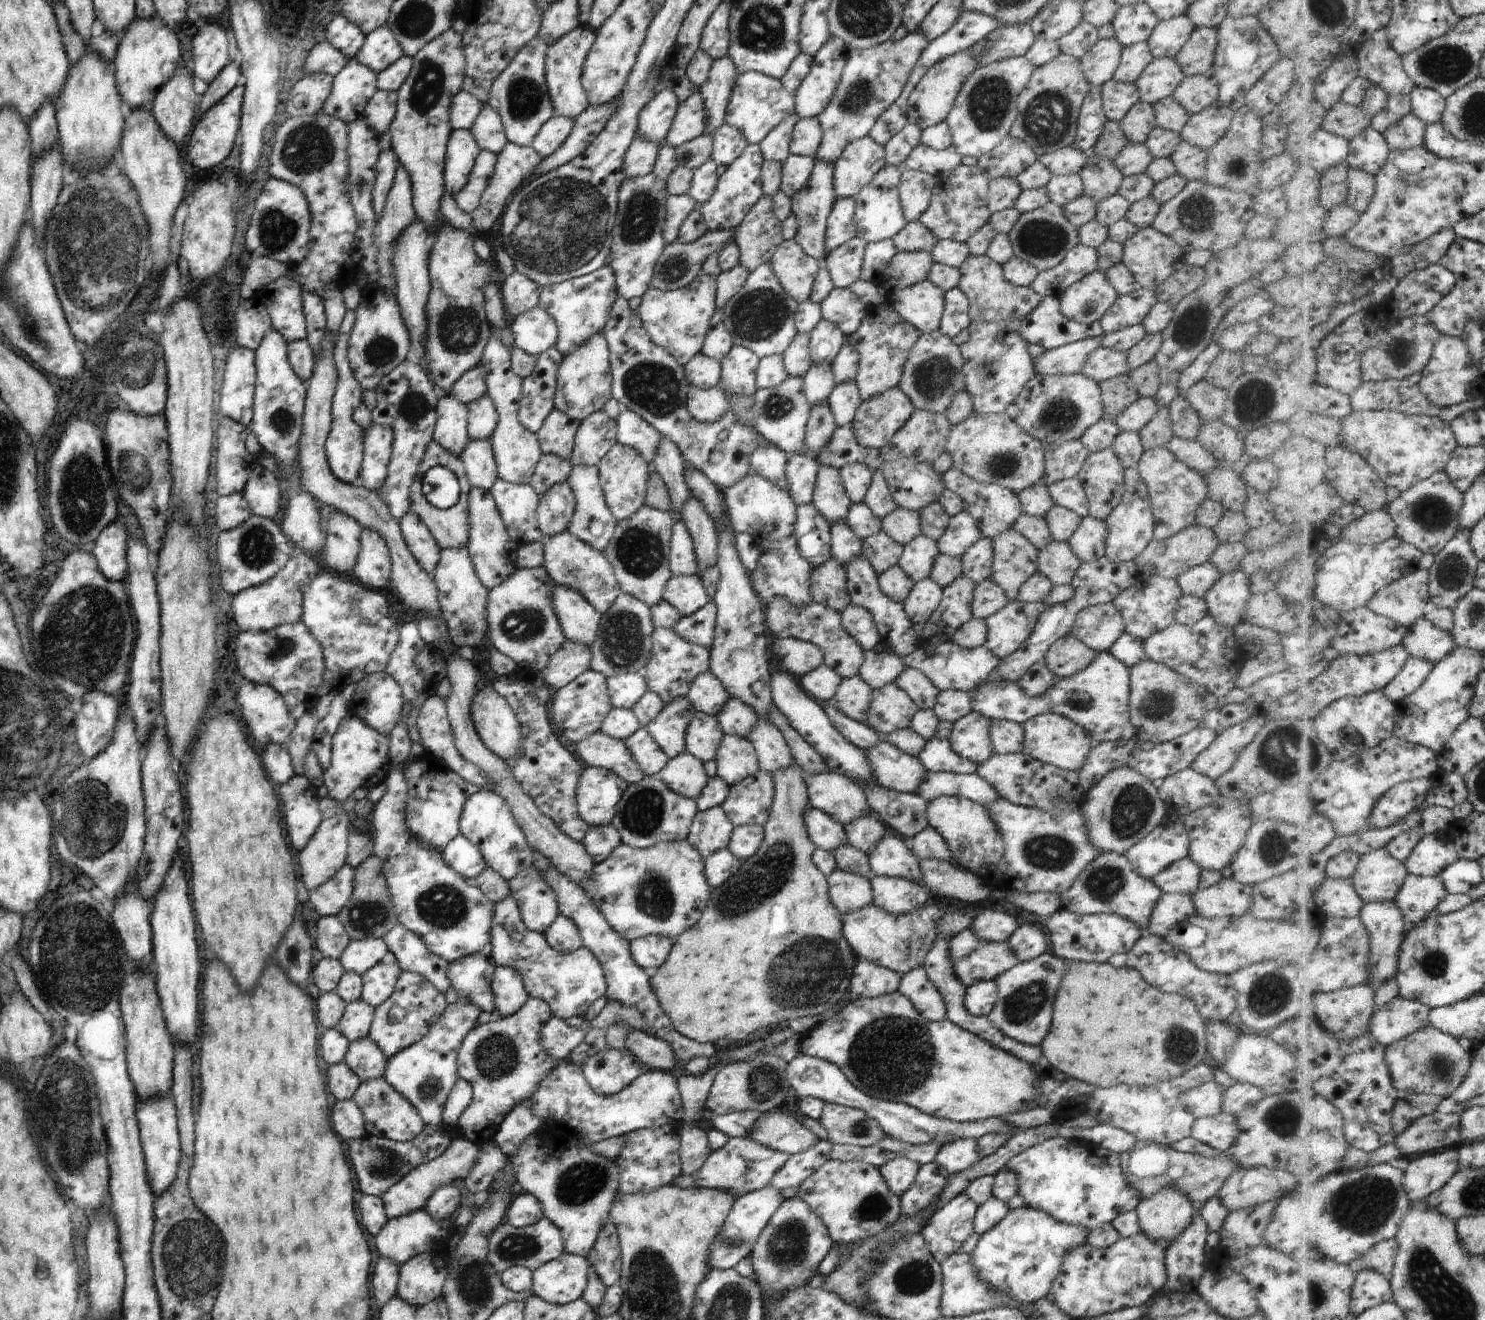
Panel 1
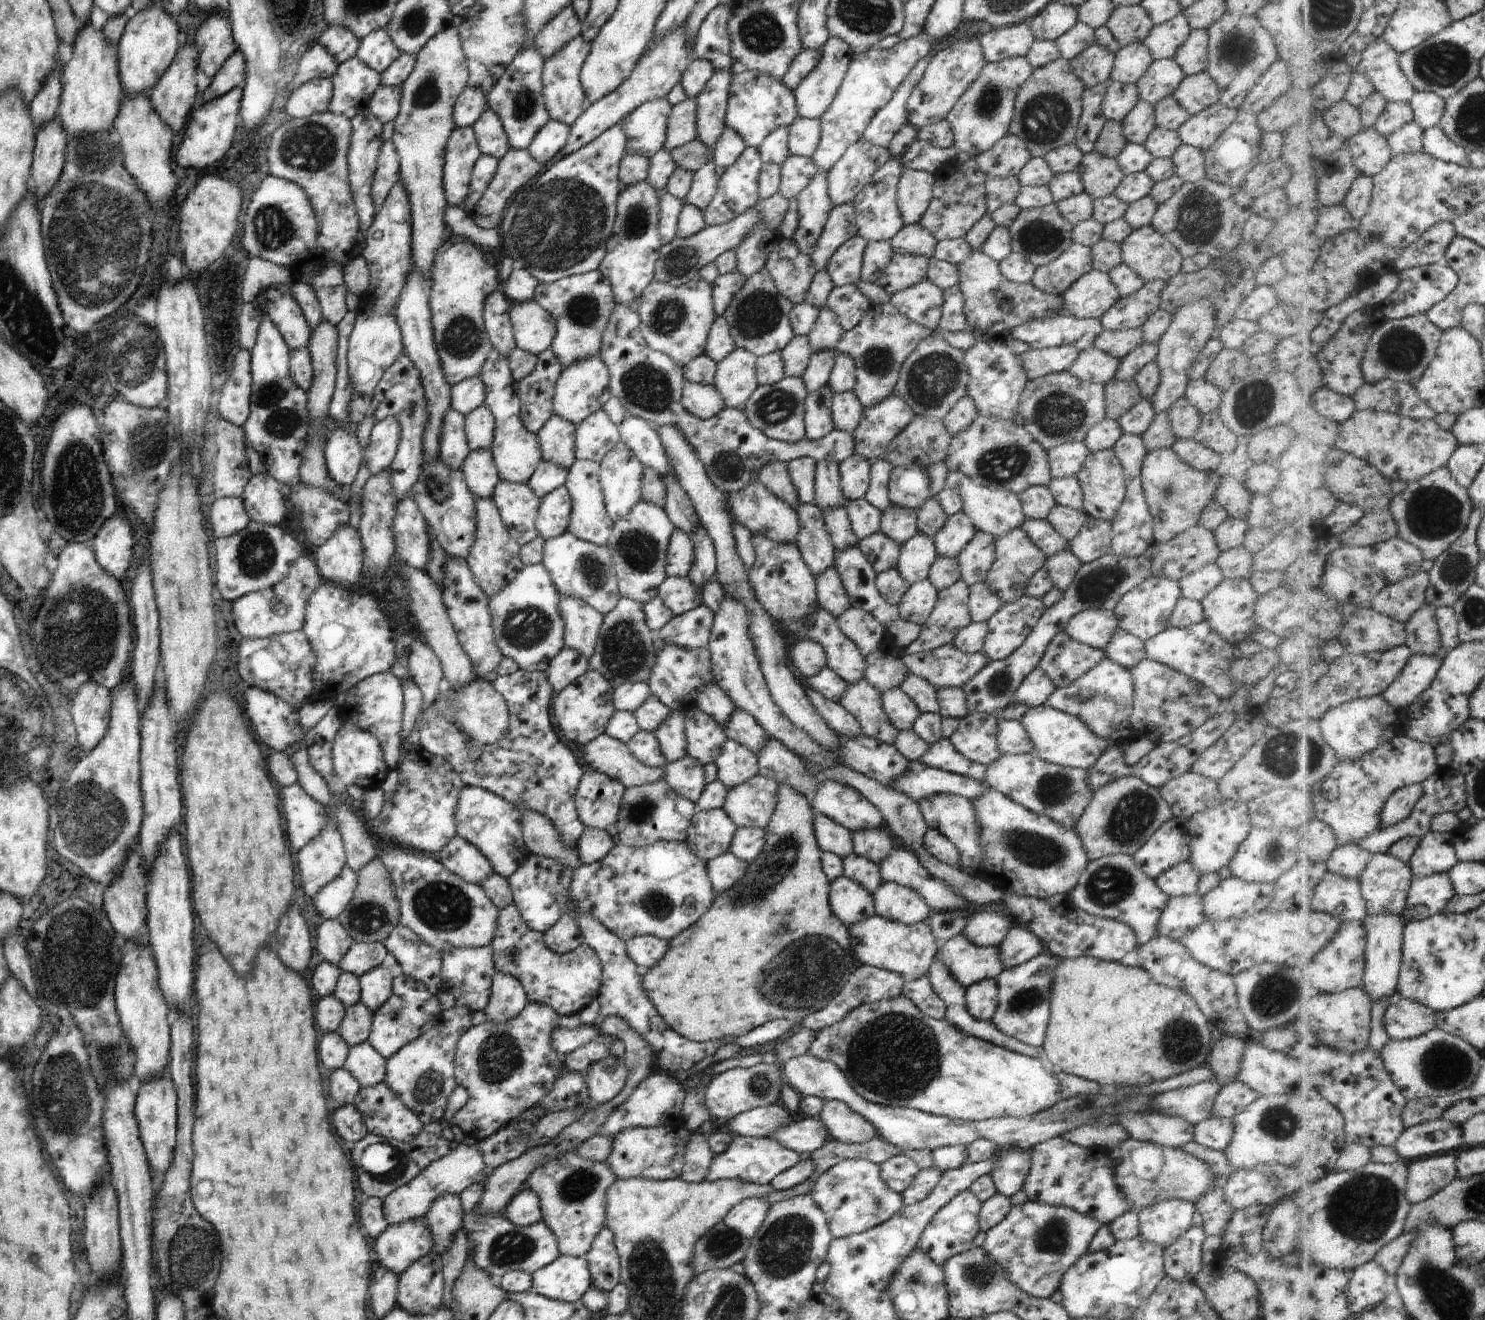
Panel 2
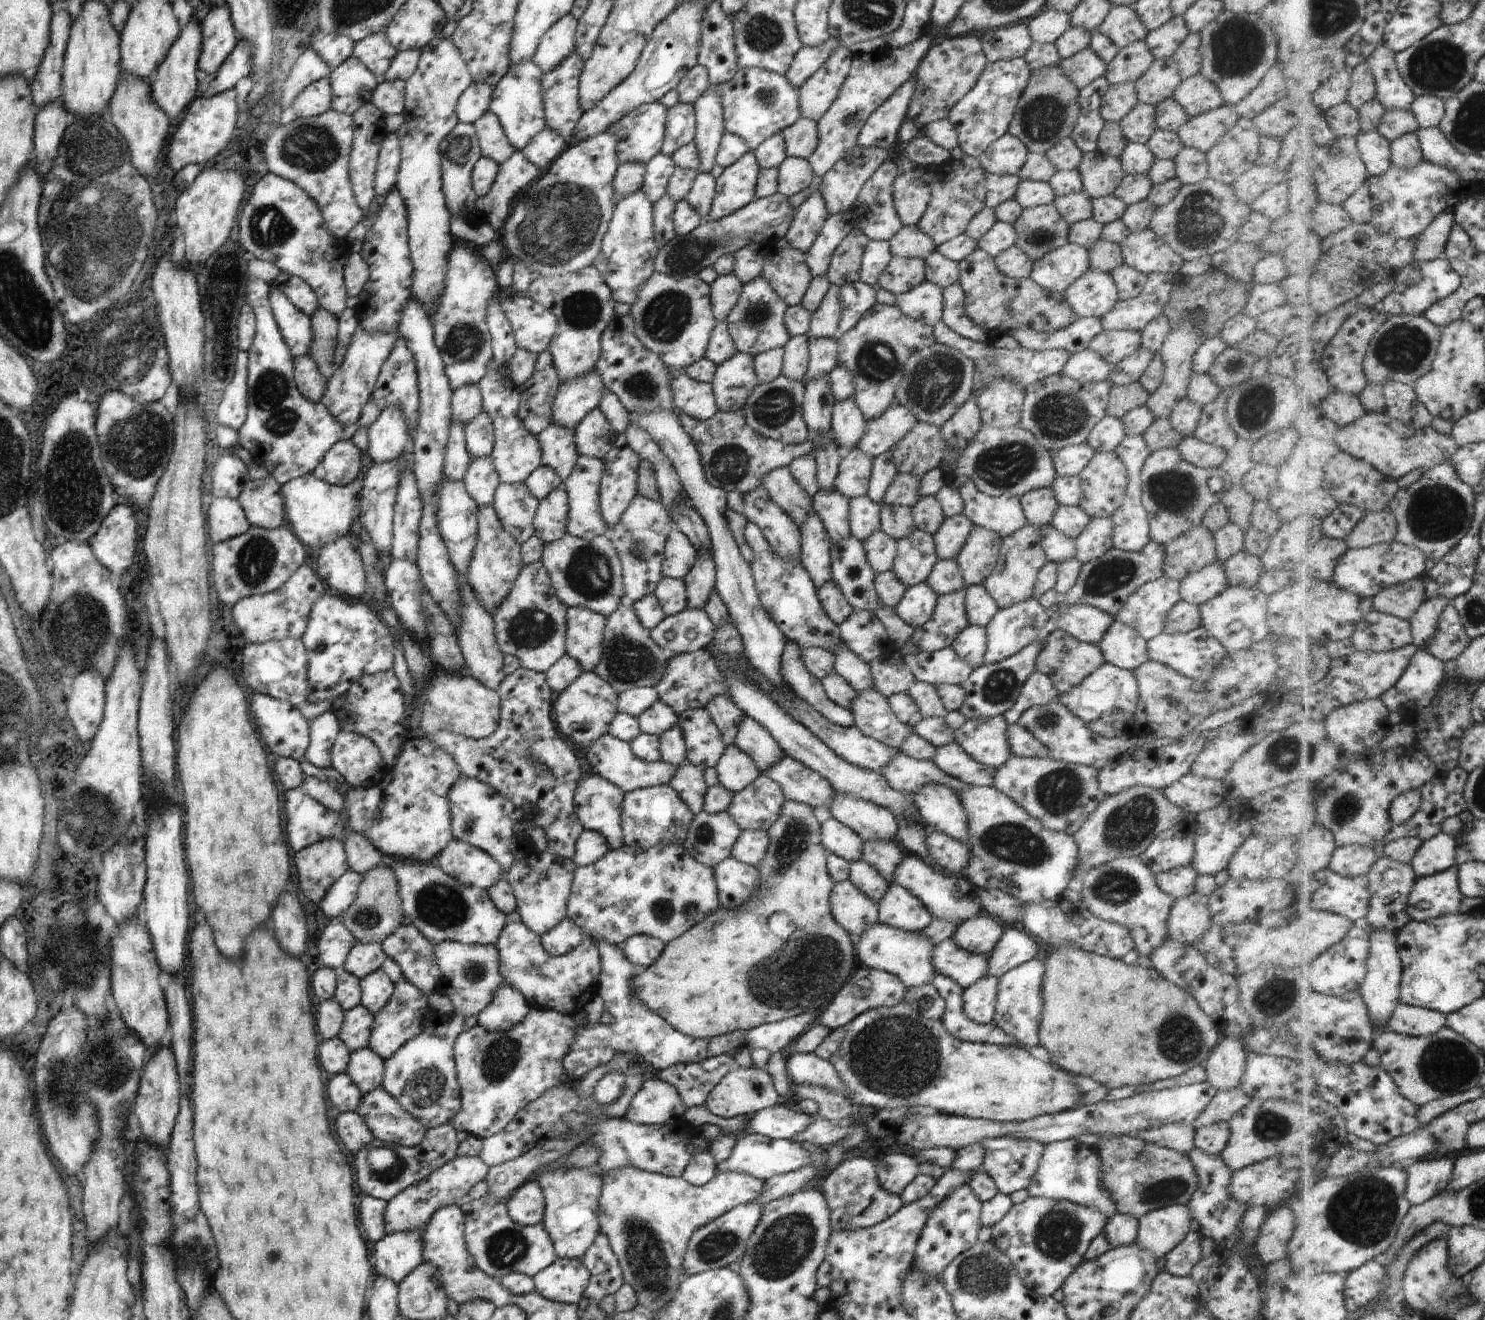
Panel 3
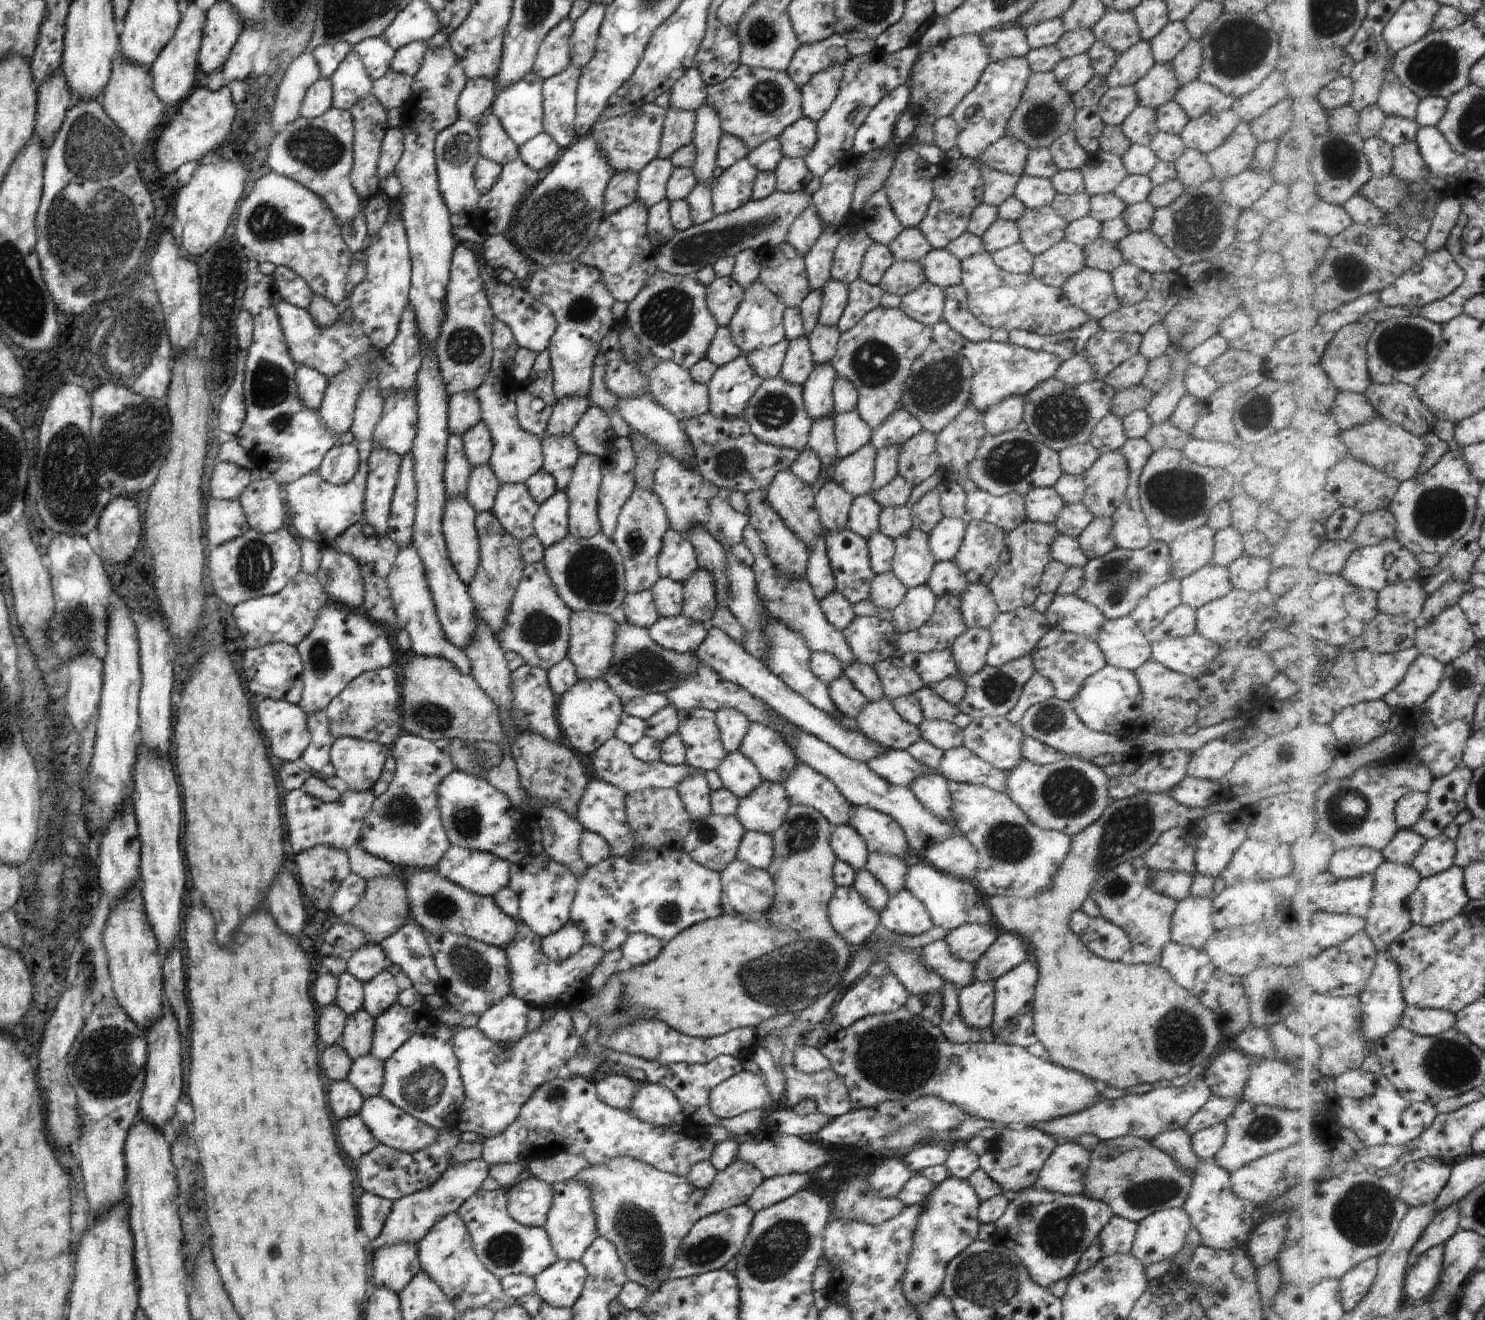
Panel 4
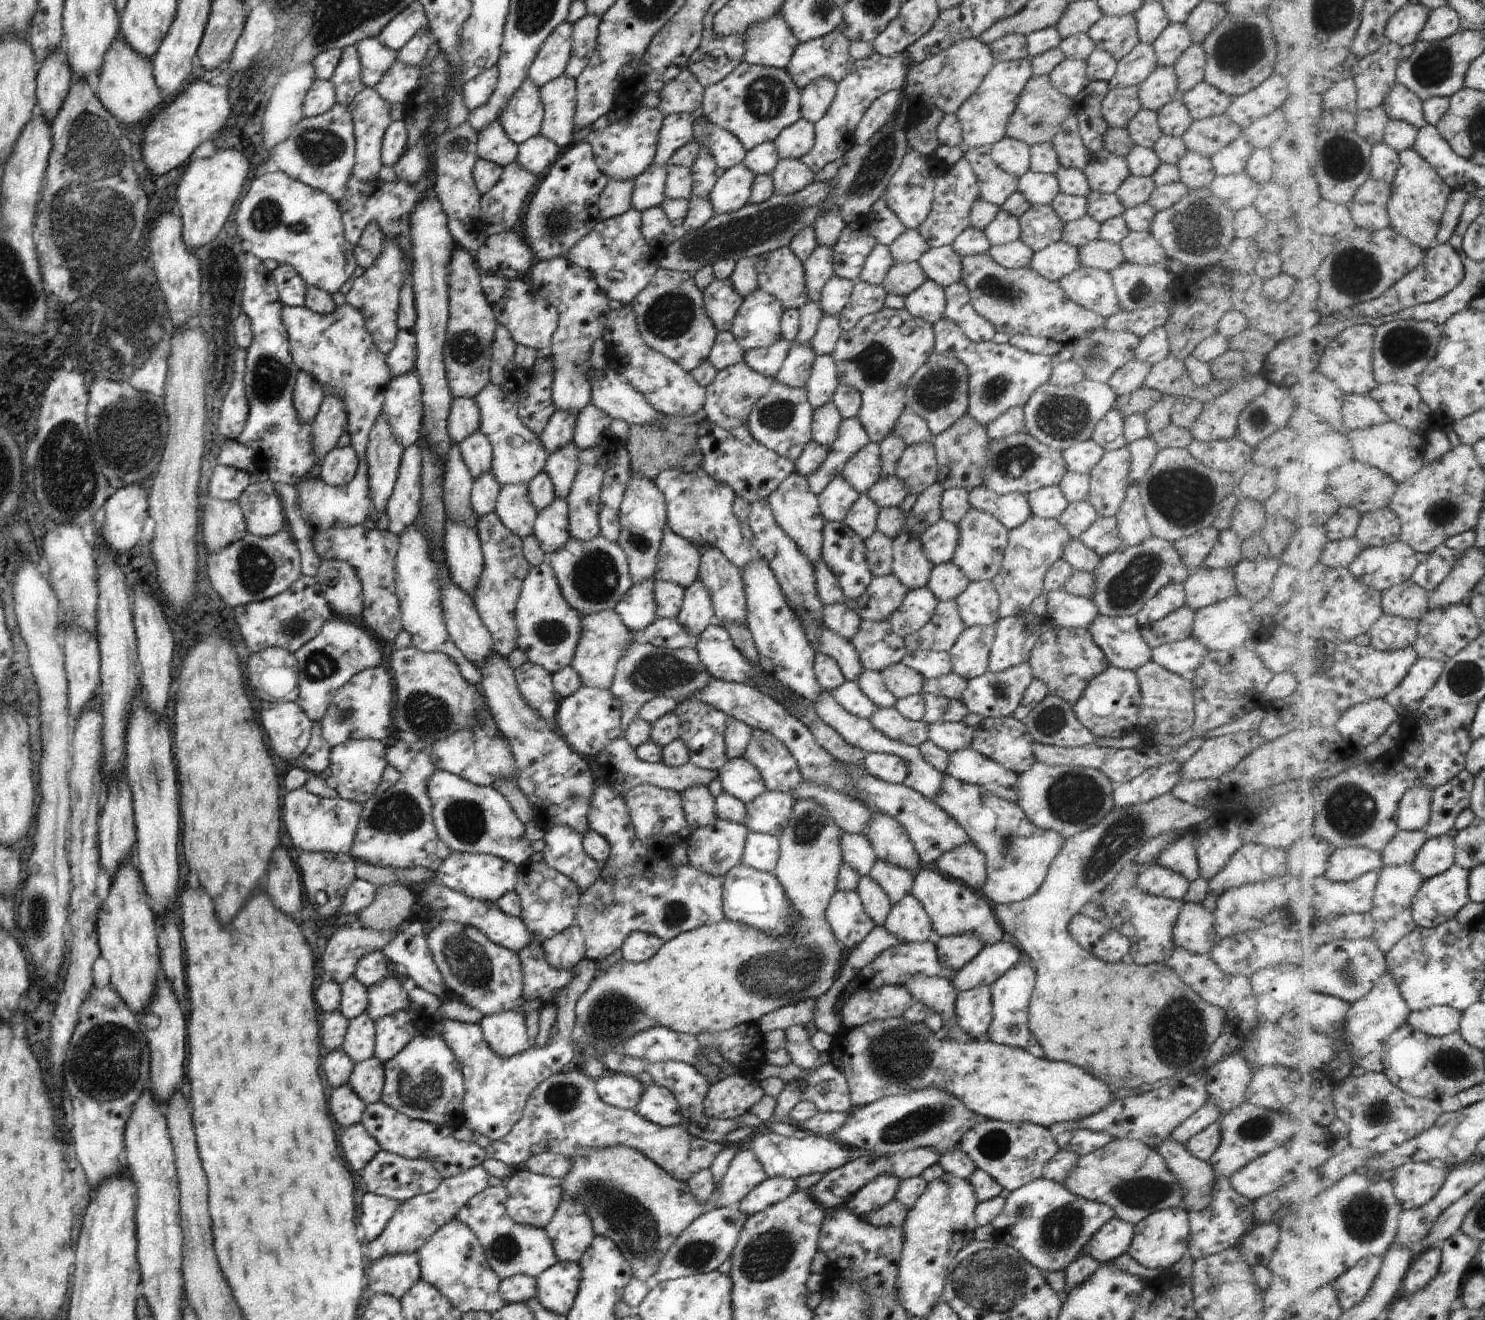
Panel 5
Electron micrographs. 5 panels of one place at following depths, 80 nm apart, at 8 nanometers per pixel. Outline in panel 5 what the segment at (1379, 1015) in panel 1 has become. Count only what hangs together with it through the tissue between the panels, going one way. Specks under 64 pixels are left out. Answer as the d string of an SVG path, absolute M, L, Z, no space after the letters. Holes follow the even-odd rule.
M1434 1005L1423 1011L1413 1011L1408 1023L1416 1030L1443 1037L1461 1030L1463 1014L1453 1006Z

